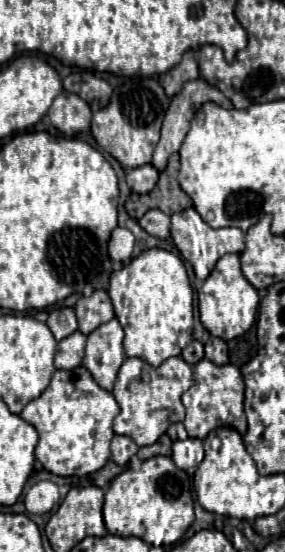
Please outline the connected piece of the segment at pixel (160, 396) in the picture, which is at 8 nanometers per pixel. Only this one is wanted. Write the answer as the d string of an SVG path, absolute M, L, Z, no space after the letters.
M180 356L168 358L158 368L140 358L126 358L118 370L114 382L114 398L120 406L120 414L114 418L114 432L132 438L138 446L154 444L170 424L184 420L184 406L180 396L192 386L192 366Z

